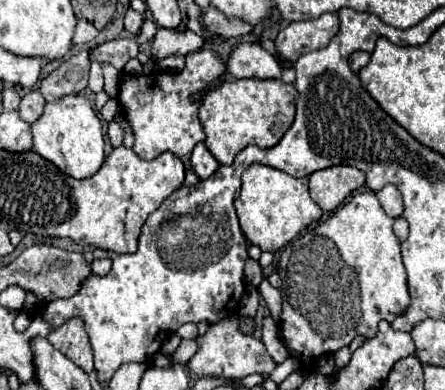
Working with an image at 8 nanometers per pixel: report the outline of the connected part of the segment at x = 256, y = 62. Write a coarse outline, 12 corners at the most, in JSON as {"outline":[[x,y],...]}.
{"outline":[[258,43],[228,57],[236,79],[280,79],[282,67]]}

